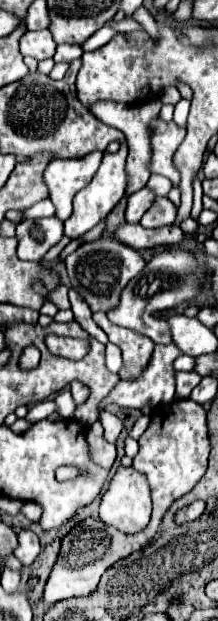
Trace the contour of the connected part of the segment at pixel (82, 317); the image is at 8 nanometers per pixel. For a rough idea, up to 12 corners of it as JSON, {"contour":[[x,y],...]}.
{"contour":[[69,290],[71,310],[91,338],[107,344],[107,334],[93,322],[91,308]]}

